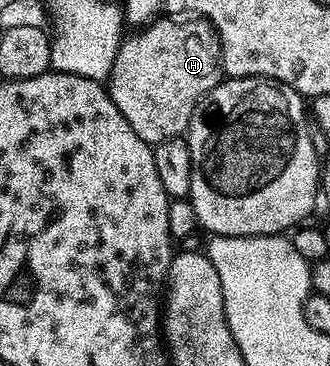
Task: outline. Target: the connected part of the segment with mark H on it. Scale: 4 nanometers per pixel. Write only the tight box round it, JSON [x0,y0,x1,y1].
[108,19,220,147]

